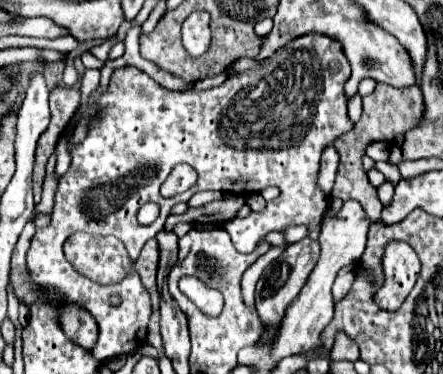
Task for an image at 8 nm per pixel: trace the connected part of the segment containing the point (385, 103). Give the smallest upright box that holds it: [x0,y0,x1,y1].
[332,84,424,222]

